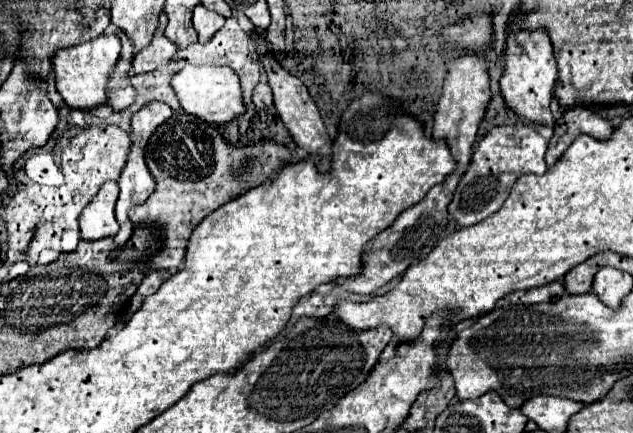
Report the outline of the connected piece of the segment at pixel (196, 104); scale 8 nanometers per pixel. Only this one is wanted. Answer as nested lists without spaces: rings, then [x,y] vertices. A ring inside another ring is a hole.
[[[187,64],[183,70],[179,70],[171,78],[171,88],[175,90],[179,104],[187,114],[197,116],[199,120],[205,120],[209,124],[223,124],[245,112],[245,106],[241,100],[239,78],[227,66],[191,66],[191,64]]]

